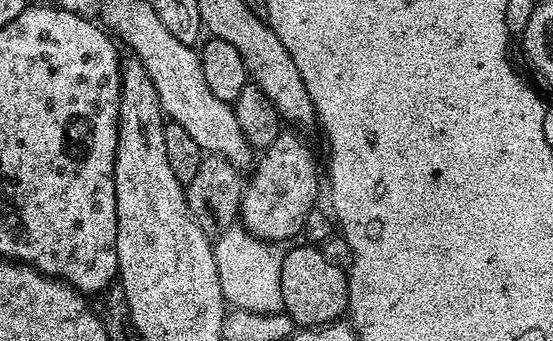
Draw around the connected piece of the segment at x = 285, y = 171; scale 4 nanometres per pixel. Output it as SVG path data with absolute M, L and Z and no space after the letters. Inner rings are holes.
M283 129L276 140L257 155L254 175L248 178L242 191L241 225L249 234L266 242L286 244L294 240L289 238L296 237L305 228L318 198L318 162L309 144L298 134L301 133Z

